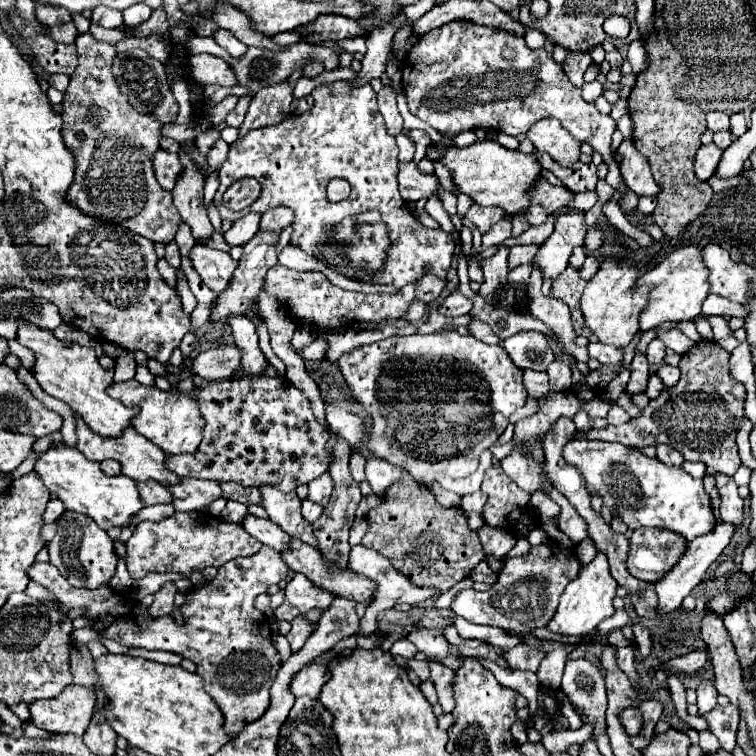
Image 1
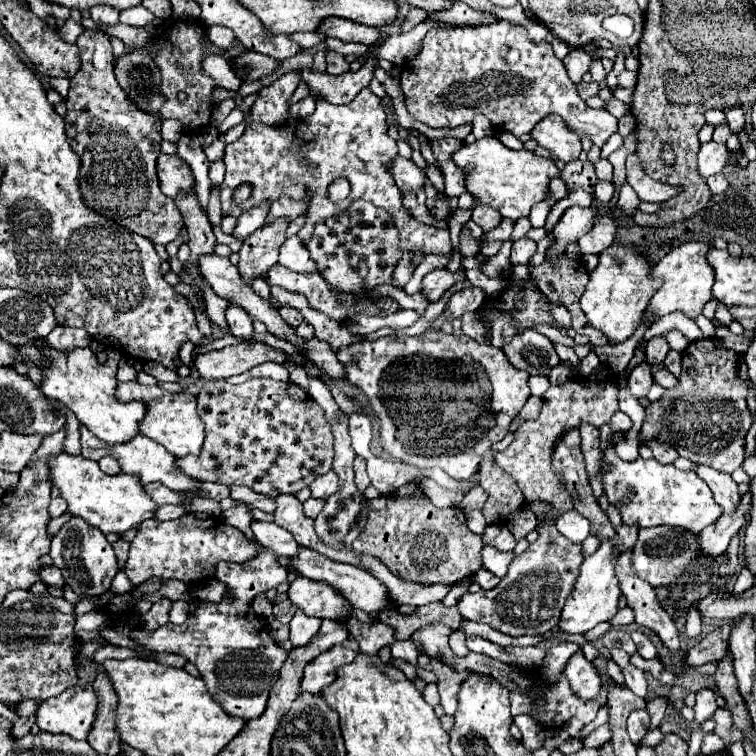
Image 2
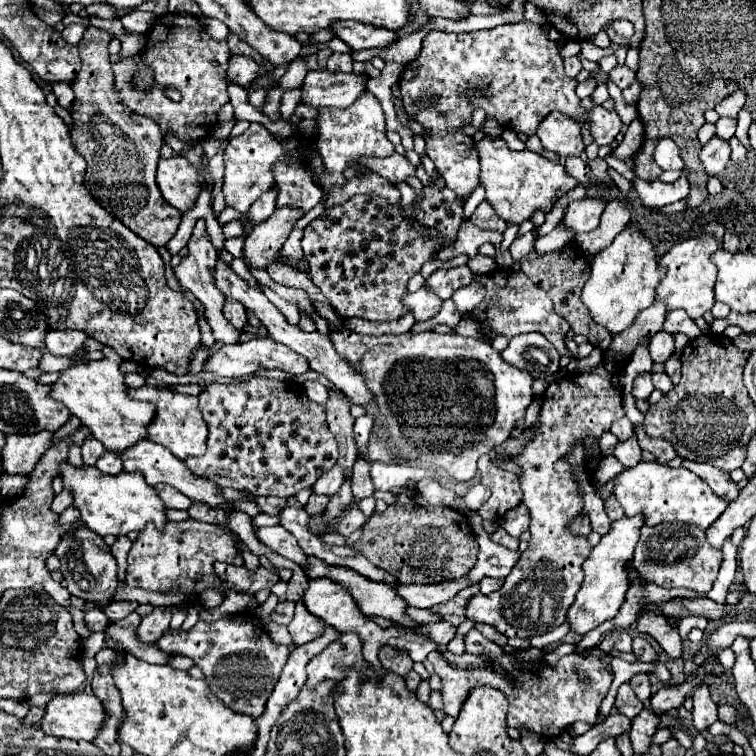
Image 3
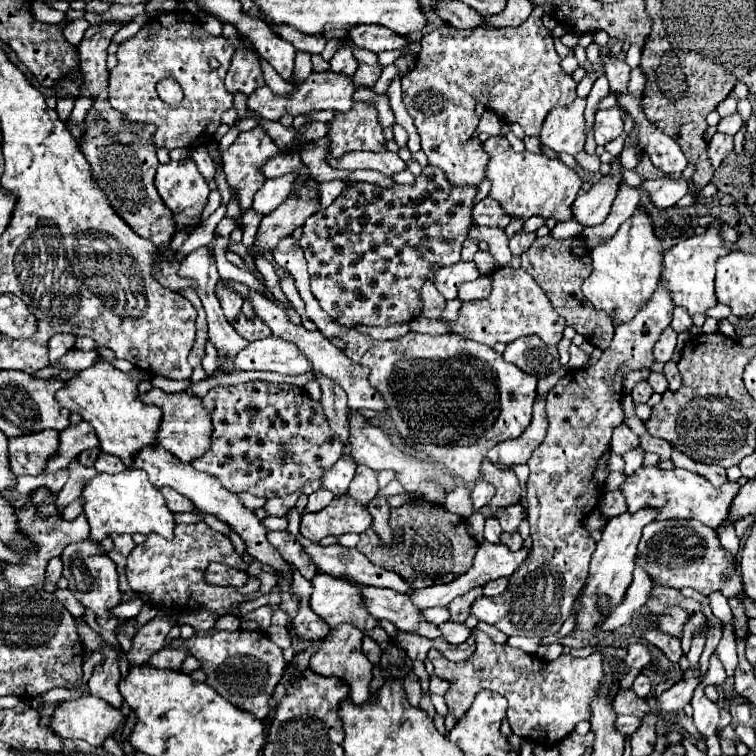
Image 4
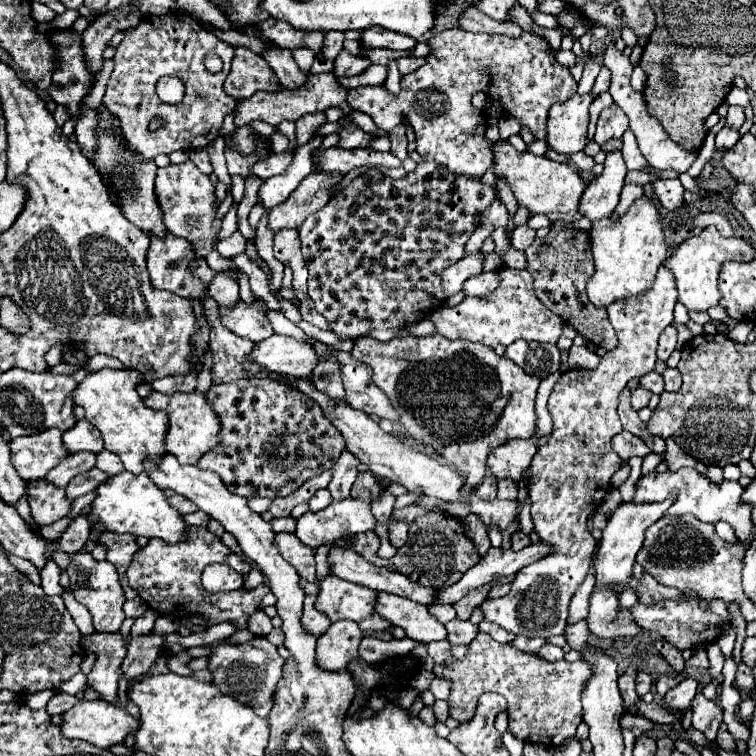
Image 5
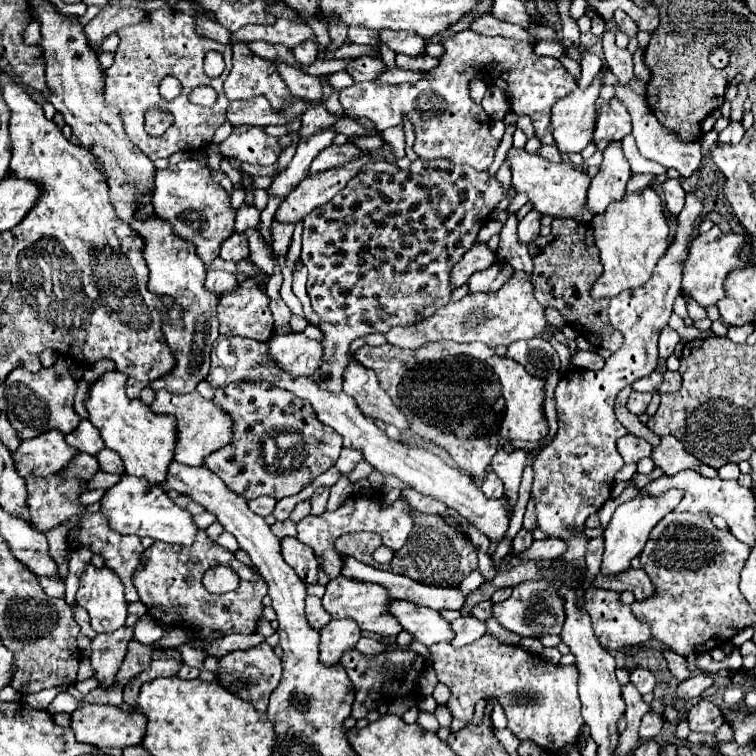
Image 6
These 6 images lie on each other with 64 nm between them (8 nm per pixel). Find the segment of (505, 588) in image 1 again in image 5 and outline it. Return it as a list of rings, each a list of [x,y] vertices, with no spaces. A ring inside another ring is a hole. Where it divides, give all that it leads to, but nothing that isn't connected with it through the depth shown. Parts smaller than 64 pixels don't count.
[[[660,266],[656,280],[646,294],[616,300],[608,306],[608,318],[616,330],[618,346],[606,352],[598,368],[568,370],[556,382],[548,400],[554,428],[550,440],[540,446],[532,458],[528,484],[534,532],[540,536],[540,542],[552,546],[552,552],[524,566],[504,598],[484,600],[478,606],[484,620],[494,622],[516,636],[550,638],[564,634],[570,600],[584,582],[596,550],[596,540],[588,532],[586,520],[602,504],[610,488],[610,476],[620,464],[620,456],[610,446],[612,436],[622,432],[616,410],[618,396],[630,378],[654,370],[658,336],[668,324],[672,324],[676,296],[678,292],[670,270]]]

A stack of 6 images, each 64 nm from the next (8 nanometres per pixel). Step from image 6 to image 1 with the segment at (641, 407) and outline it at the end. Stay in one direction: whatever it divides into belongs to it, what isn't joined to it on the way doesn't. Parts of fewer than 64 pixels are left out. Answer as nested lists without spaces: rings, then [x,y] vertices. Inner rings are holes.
[[[636,352],[634,360],[632,360],[632,370],[630,370],[630,382],[628,382],[628,392],[642,392],[646,390],[648,384],[648,376],[650,376],[650,364],[646,362],[646,356],[642,352]]]

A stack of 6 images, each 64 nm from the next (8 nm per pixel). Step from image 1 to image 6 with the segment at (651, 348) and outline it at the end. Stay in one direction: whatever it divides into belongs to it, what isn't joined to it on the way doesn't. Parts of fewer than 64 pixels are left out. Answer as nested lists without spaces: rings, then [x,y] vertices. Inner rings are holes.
[[[666,326],[666,328],[660,332],[660,344],[658,344],[658,348],[660,348],[660,358],[668,358],[668,356],[674,352],[678,340],[680,340],[680,338],[678,338],[678,332],[672,330],[670,326]]]

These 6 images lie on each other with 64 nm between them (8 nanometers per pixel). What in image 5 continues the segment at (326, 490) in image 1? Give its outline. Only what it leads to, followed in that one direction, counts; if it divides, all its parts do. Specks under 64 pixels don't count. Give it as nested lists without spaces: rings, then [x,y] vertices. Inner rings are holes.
[[[344,450],[338,462],[332,466],[332,480],[328,484],[328,490],[332,494],[332,500],[344,500],[350,496],[350,488],[358,474],[358,460],[352,456],[352,452]]]

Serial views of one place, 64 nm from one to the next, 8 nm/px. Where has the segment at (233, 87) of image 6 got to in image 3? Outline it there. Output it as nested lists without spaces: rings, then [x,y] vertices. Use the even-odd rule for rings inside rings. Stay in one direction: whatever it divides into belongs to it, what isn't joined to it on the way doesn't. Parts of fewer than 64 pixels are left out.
[[[232,55],[228,62],[228,80],[248,88],[254,78],[258,78],[258,64],[251,57]]]

